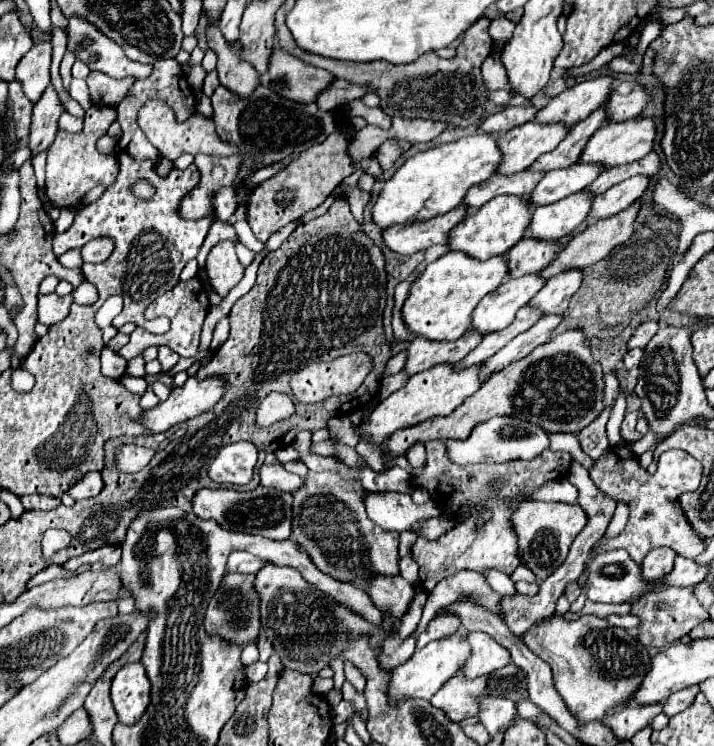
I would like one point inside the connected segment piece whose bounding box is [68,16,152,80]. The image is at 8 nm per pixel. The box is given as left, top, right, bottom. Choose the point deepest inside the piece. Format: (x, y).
(90, 46)

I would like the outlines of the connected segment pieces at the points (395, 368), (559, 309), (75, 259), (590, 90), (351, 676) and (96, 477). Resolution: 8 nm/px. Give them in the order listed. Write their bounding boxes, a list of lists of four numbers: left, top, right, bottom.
[[384,352,406,378],[528,270,582,316],[60,250,84,268],[536,76,614,126],[344,661,366,693],[70,472,102,500]]

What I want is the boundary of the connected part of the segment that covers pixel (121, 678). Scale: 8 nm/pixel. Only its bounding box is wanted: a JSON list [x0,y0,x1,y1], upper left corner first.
[112,662,150,724]

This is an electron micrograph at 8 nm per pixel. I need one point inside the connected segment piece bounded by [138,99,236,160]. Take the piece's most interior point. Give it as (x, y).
(197, 135)

